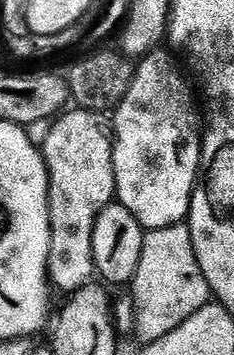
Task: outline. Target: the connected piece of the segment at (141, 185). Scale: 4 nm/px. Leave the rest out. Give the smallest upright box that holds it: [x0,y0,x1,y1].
[114,51,202,230]

